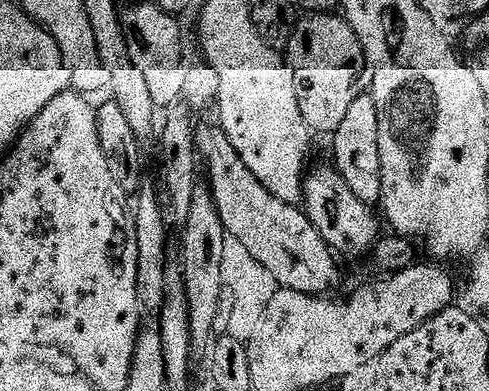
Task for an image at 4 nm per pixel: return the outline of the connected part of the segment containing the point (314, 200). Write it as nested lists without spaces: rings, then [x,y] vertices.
[[[334,167],[313,168],[306,173],[301,204],[308,218],[313,222],[313,226],[321,234],[321,238],[325,238],[332,252],[340,257],[363,256],[370,248],[372,251],[381,239],[380,217],[376,209],[372,205],[361,202],[361,198],[357,198],[357,194],[349,190],[345,178],[340,172],[335,171]]]

